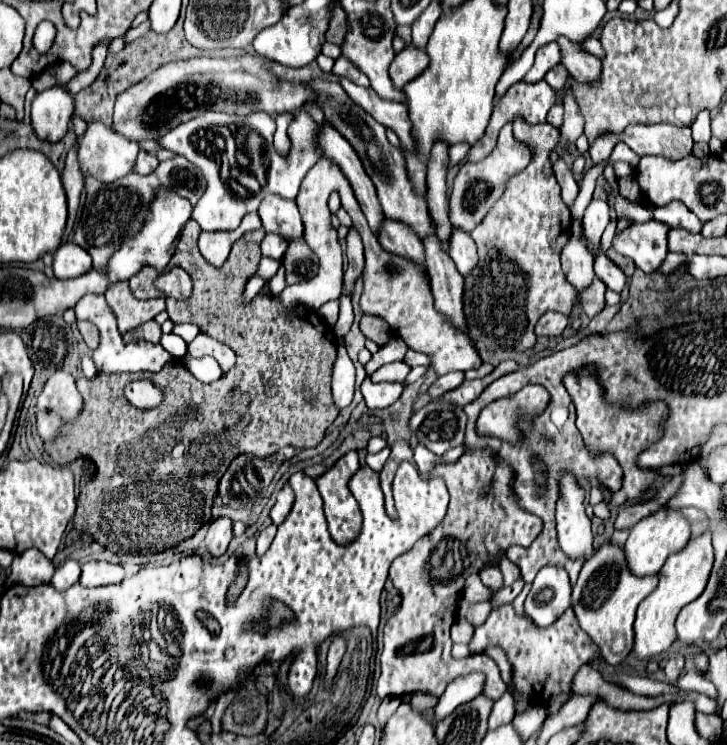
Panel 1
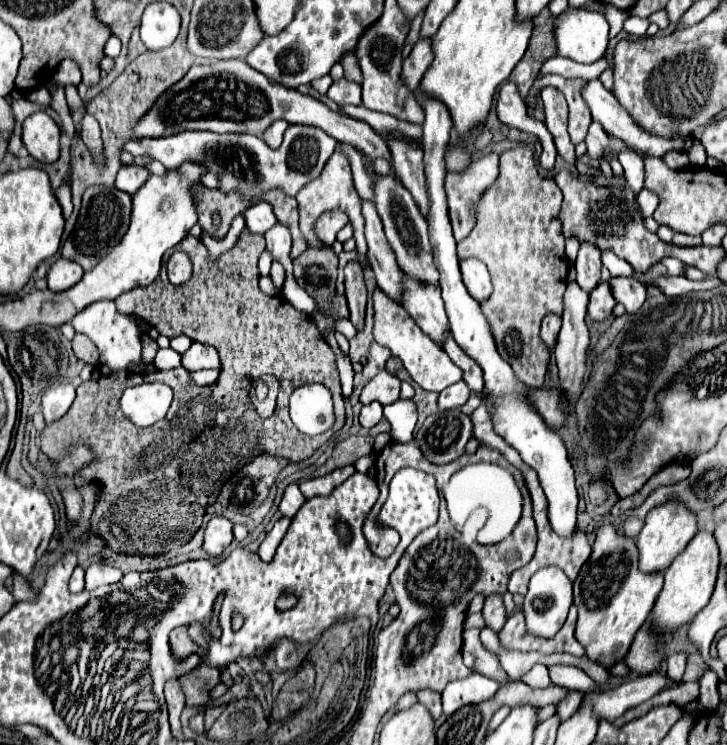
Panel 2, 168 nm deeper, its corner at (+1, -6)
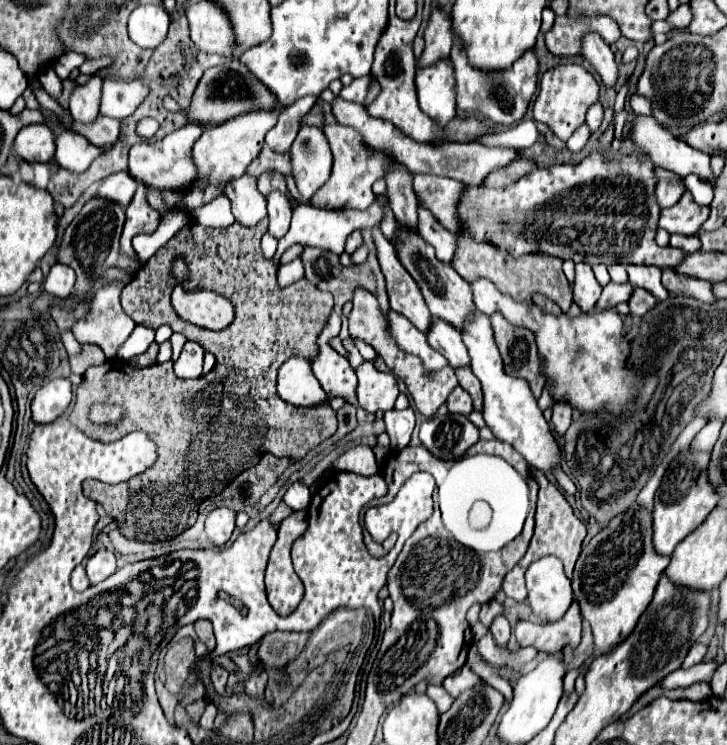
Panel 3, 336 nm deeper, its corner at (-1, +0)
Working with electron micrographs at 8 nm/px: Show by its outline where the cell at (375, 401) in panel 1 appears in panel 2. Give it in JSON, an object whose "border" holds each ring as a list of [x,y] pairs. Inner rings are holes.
{"border":[[[372,402],[368,406],[362,406],[362,412],[359,415],[359,421],[364,428],[372,428],[382,420],[382,404]]]}

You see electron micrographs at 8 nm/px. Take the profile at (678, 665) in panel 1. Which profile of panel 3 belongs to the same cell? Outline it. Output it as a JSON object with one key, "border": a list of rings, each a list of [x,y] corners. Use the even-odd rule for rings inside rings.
{"border":[[[696,642],[694,646],[690,646],[690,650],[688,650],[688,654],[686,654],[686,658],[684,658],[682,666],[684,666],[684,668],[690,668],[690,666],[698,664],[698,662],[702,660],[702,656],[704,656],[704,654],[706,654],[706,646],[704,646],[704,644],[700,644],[700,642]]]}

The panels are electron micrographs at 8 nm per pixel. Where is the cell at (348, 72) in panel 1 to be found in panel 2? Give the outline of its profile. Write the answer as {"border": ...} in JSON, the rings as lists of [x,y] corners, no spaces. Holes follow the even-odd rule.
{"border":[[[342,78],[330,86],[328,98],[334,100],[338,106],[344,106],[344,104],[360,106],[362,104],[362,88],[358,84],[348,82],[346,78]]]}

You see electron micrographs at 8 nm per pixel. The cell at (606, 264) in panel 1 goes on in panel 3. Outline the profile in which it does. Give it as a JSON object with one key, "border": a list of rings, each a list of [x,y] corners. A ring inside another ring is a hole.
{"border":[[[634,288],[628,304],[630,304],[630,312],[636,314],[636,316],[644,316],[648,312],[648,308],[656,306],[656,298],[652,294],[648,294],[648,290],[642,290],[642,288]]]}

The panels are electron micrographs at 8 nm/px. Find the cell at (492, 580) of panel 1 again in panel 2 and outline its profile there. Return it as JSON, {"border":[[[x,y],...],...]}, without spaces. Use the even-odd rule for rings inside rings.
{"border":[[[488,596],[482,614],[484,614],[486,626],[492,628],[498,634],[502,624],[506,622],[506,610],[504,610],[504,604],[502,604],[502,596]]]}

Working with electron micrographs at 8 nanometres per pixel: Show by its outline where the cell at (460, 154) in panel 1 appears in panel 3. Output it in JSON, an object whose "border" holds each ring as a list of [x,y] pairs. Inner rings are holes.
{"border":[[[596,32],[584,34],[582,58],[594,66],[594,70],[602,76],[606,86],[614,86],[616,76],[618,76],[618,64],[614,60],[612,48],[604,42],[604,38],[600,34],[596,34]]]}

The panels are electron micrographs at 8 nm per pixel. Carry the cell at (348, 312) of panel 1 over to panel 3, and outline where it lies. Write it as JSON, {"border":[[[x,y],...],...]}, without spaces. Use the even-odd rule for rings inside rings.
{"border":[[[332,312],[328,326],[320,334],[320,354],[312,362],[312,372],[330,398],[344,396],[350,404],[356,404],[356,370],[350,366],[348,358],[340,356],[330,346],[330,340],[338,338],[340,334],[340,324],[340,316]]]}

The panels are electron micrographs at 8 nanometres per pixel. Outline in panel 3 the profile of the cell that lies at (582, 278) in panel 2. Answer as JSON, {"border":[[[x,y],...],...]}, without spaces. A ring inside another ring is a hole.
{"border":[[[586,262],[576,264],[576,280],[574,280],[574,302],[584,310],[592,310],[596,300],[600,298],[602,286],[598,284],[594,270]]]}

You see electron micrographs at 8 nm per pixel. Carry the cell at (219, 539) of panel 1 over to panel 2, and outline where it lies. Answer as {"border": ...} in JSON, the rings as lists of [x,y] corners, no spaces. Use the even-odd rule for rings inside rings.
{"border":[[[212,518],[204,530],[202,548],[208,552],[208,556],[220,556],[232,540],[232,522],[226,518]]]}

